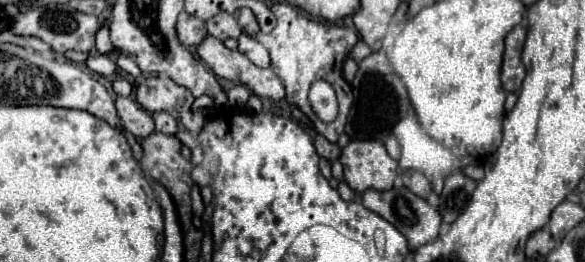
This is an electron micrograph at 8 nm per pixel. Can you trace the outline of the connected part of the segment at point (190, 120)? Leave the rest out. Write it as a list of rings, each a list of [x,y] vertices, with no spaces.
[[[154,75],[144,79],[138,89],[138,103],[142,109],[150,111],[150,113],[158,113],[158,111],[168,111],[172,117],[180,119],[182,125],[196,135],[202,125],[206,123],[206,119],[210,117],[210,109],[202,109],[192,113],[190,105],[194,101],[192,93],[180,85],[176,85],[170,77],[164,75]]]

